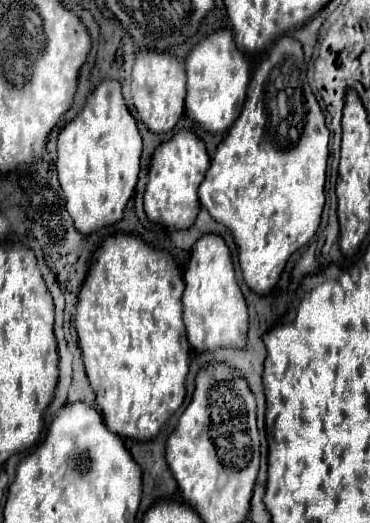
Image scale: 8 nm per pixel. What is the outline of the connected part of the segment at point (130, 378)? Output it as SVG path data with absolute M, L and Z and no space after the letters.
M115 234L93 252L87 278L77 296L75 330L89 384L107 428L123 438L151 440L167 418L183 404L185 376L189 372L189 342L181 318L185 280L173 256L149 246L137 234Z

